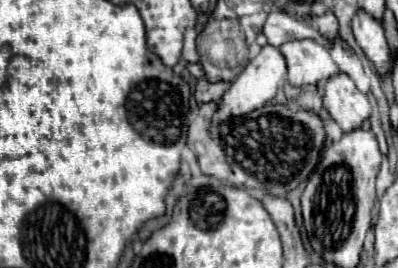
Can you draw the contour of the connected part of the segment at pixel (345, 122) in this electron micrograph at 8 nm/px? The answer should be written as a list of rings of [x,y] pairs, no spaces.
[[[346,74],[326,80],[324,108],[344,132],[362,128],[362,124],[370,118],[368,96],[362,94]]]

